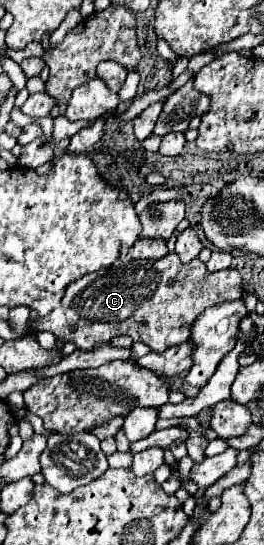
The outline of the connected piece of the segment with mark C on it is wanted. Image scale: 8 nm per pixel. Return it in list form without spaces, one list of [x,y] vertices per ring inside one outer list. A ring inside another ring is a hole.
[[[175,252],[161,260],[133,260],[127,264],[117,260],[111,268],[75,280],[67,288],[59,308],[37,322],[29,320],[27,328],[33,332],[53,332],[63,342],[75,342],[81,350],[129,334],[135,342],[143,342],[155,352],[165,352],[169,346],[189,338],[191,324],[203,310],[241,296],[243,288],[237,270],[227,268],[211,274],[199,258],[187,266],[179,262]]]

